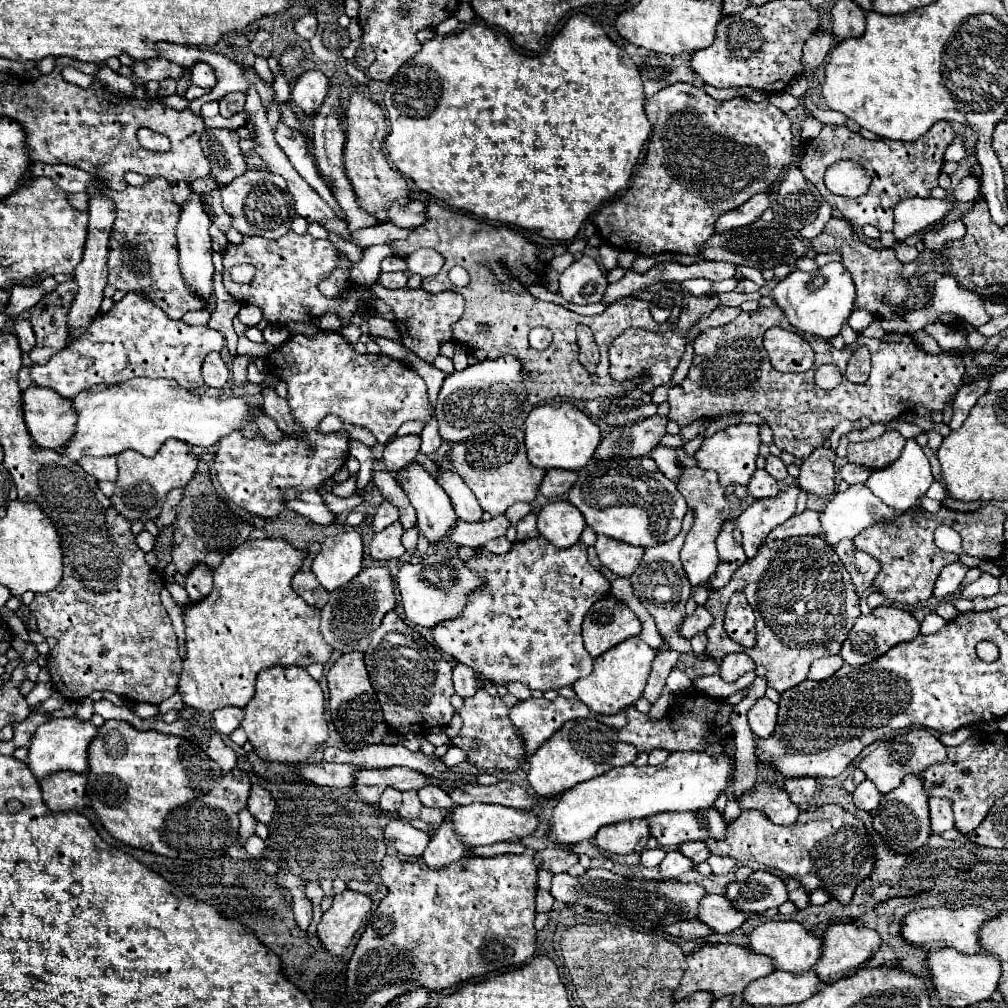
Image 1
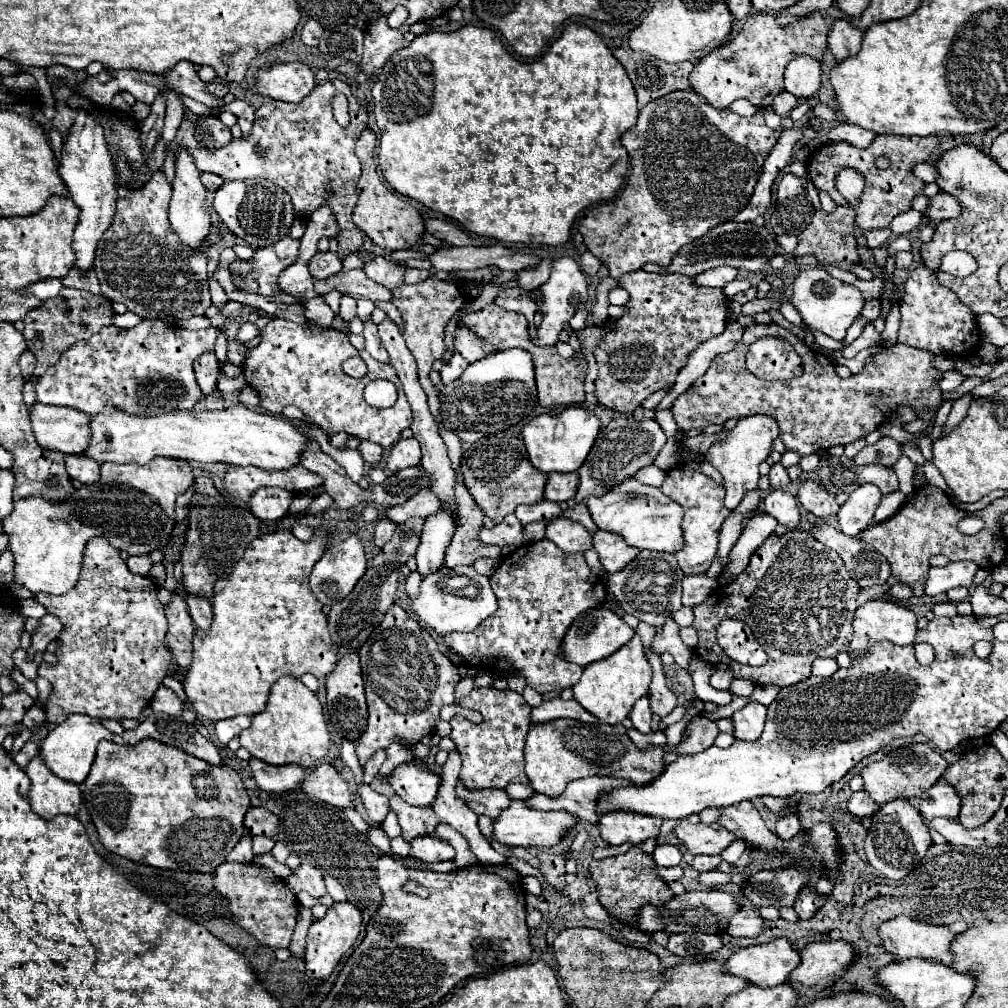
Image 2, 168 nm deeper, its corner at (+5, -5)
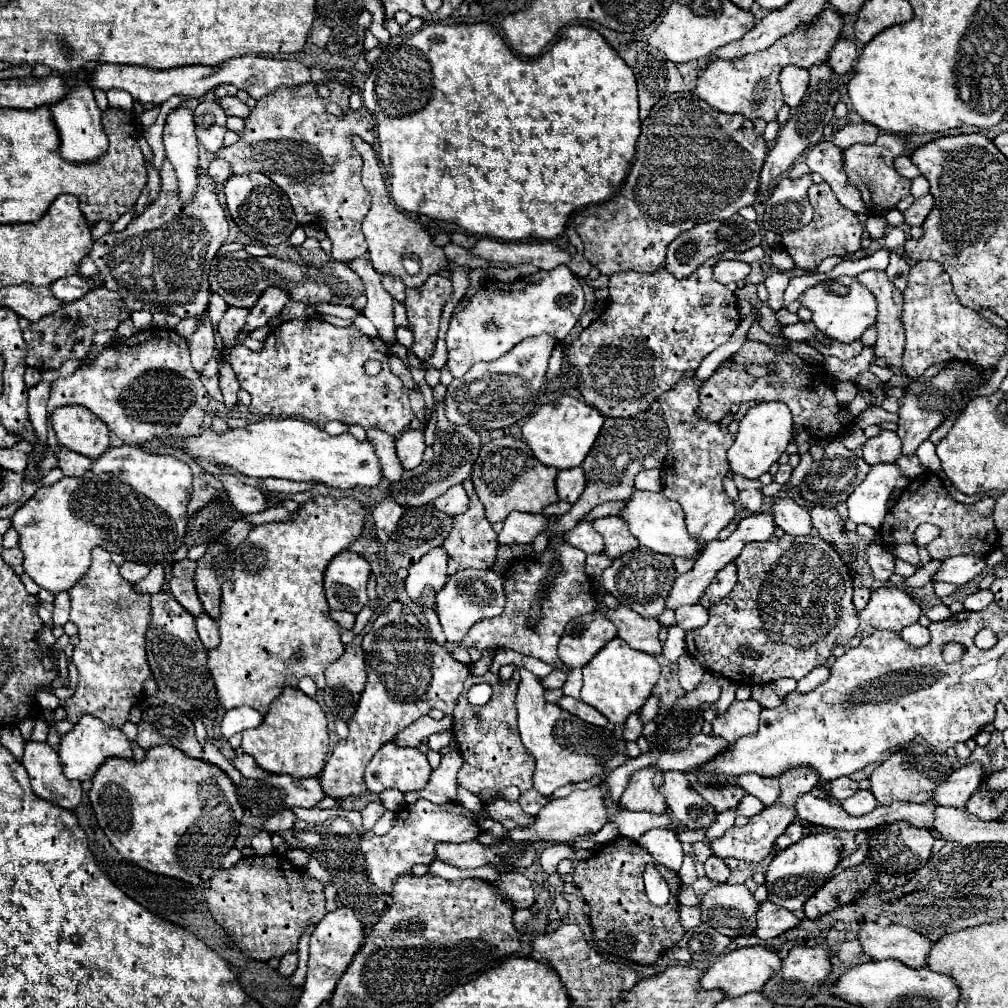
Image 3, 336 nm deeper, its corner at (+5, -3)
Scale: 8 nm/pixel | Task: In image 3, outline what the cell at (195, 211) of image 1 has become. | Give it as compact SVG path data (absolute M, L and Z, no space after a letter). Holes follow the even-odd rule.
M176 107L168 113L164 125L164 145L166 157L176 169L180 181L180 197L192 199L198 187L196 167L198 167L198 141L194 133L194 117L188 107Z

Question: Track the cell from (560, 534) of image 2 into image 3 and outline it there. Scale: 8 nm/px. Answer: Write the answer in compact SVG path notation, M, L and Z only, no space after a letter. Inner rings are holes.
M590 521L578 523L564 539L566 539L566 543L570 543L572 547L576 547L584 553L602 553L604 551L604 539L600 533L594 531Z

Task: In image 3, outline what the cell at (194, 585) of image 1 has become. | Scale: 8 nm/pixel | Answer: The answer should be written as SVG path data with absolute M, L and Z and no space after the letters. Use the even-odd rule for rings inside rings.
M202 613L200 617L196 617L196 629L198 629L198 635L204 643L204 647L210 651L210 649L216 649L220 645L220 635L218 635L218 625L216 621L212 621L212 617L208 617L206 613Z

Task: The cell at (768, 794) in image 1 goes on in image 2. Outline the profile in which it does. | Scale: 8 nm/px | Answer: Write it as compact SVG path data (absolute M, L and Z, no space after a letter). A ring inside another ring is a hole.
M784 815L776 821L776 835L780 839L792 839L800 831L800 821L796 815Z

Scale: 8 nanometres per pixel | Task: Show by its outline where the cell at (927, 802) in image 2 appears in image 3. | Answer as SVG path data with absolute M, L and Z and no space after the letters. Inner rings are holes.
M966 763L964 767L954 771L944 785L936 787L934 803L948 807L964 807L970 795L980 787L982 779L984 779L984 765Z

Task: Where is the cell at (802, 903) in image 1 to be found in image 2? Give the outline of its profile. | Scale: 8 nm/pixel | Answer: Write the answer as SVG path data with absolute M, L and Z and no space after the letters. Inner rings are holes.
M804 887L798 897L796 897L796 903L794 903L794 911L798 913L800 919L810 919L822 905L824 905L826 897L818 895L814 889L808 889Z

